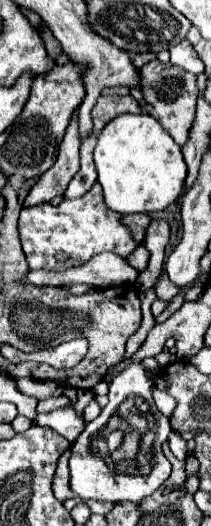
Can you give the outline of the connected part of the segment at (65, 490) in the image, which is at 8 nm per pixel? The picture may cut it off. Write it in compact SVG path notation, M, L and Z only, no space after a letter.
M66 450L60 456L60 462L58 462L58 468L56 468L56 476L54 476L54 496L60 502L76 498L74 492L70 492L70 468L68 468L68 460L70 460L70 450Z

